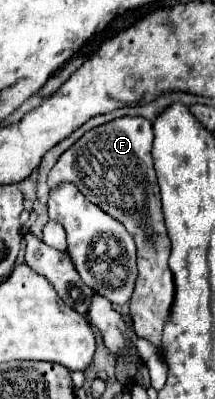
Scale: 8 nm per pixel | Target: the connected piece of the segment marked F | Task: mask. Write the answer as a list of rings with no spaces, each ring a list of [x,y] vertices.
[[[113,119],[105,125],[87,131],[77,143],[73,143],[51,169],[47,183],[49,187],[55,187],[63,181],[75,183],[89,201],[93,201],[107,215],[117,219],[133,235],[137,245],[139,271],[131,297],[133,329],[139,339],[147,339],[159,351],[163,345],[163,325],[167,323],[175,299],[175,281],[167,263],[171,255],[171,239],[167,235],[161,213],[161,197],[151,161],[151,143],[153,129],[149,119]]]

